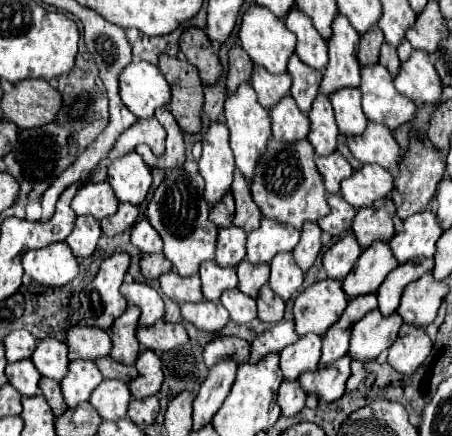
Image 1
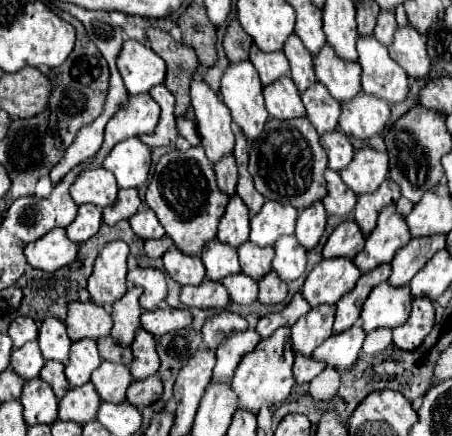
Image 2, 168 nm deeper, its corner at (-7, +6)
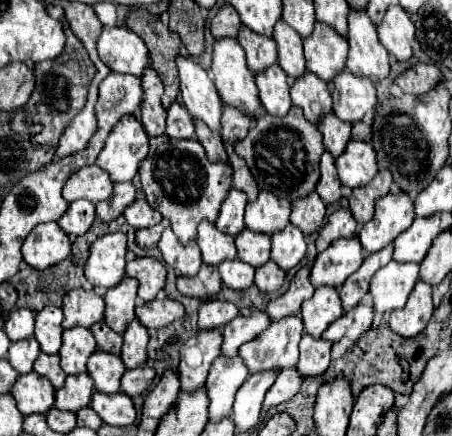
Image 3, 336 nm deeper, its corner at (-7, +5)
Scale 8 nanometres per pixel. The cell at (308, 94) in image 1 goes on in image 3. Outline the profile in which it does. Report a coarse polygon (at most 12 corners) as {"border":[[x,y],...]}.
{"border":[[277,22],[279,66],[291,80],[307,72],[301,36]]}

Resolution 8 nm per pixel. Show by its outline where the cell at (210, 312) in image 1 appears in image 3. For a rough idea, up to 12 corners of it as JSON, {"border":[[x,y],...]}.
{"border":[[215,266],[195,278],[177,278],[177,290],[191,298],[213,298],[221,290]]}

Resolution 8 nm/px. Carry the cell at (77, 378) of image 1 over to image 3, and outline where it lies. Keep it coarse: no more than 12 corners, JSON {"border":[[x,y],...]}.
{"border":[[91,330],[63,332],[59,350],[65,374],[87,372],[97,350]]}

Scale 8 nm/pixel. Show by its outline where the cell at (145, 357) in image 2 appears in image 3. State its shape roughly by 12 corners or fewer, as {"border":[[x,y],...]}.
{"border":[[133,320],[123,334],[127,368],[147,362],[147,328]]}

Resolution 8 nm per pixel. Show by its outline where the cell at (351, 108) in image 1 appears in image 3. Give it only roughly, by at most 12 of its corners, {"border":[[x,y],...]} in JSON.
{"border":[[317,22],[303,40],[307,70],[321,80],[345,70],[349,44]]}

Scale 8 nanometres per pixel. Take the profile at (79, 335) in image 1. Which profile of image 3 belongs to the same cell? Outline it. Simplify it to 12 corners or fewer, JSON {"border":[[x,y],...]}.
{"border":[[93,290],[63,298],[63,330],[91,328],[105,318],[105,302]]}

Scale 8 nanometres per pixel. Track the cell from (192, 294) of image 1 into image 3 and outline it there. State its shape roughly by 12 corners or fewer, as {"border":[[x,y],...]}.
{"border":[[171,228],[157,244],[167,266],[179,276],[201,268],[197,242],[183,246]]}

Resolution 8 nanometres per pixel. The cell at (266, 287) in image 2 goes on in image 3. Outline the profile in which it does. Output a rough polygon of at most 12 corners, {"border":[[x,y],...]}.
{"border":[[271,260],[257,268],[255,286],[277,292],[285,272]]}

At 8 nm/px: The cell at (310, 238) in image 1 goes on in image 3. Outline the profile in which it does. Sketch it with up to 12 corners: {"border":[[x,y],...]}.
{"border":[[317,192],[293,202],[291,224],[305,236],[319,230],[325,204]]}

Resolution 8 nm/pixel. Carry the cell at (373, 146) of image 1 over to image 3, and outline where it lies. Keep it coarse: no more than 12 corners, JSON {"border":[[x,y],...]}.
{"border":[[339,74],[331,84],[333,114],[359,122],[375,110],[375,84]]}

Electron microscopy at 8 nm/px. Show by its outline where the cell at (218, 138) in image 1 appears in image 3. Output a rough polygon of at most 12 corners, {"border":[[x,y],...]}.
{"border":[[177,58],[189,114],[221,130],[223,102],[209,74]]}

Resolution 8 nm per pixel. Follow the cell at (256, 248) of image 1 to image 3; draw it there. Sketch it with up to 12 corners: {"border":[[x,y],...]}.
{"border":[[261,192],[247,204],[251,232],[273,236],[289,224],[291,204]]}

